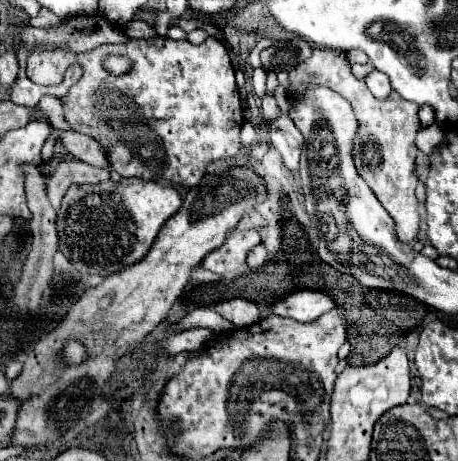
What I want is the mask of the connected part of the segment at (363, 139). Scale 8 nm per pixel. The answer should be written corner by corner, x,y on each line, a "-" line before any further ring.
314,50
312,56
302,62
302,66
296,66
290,74
292,94
302,94
302,90
310,84
322,84
330,86
334,92
342,94
352,106
354,114
360,122
360,132
354,142
354,162
362,178
368,182
380,204
386,208
386,212
396,222
398,238
406,244
412,244
418,240
420,234
420,216
418,216
418,198
414,196
414,190
418,186
418,174
416,174
416,134
420,130
418,122
418,110
420,106
414,102
404,100
396,92
390,94
388,100
376,100
372,92
366,88
366,84
350,72
350,62
340,56
334,50

